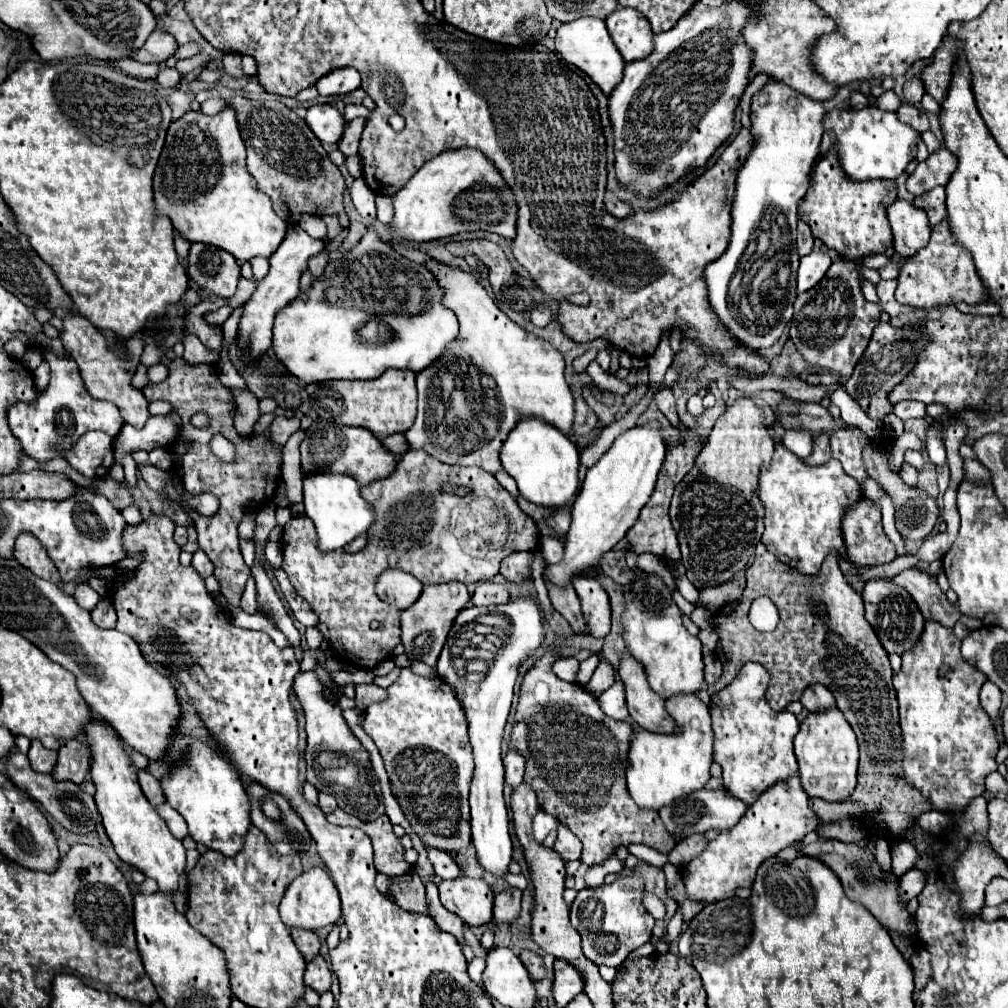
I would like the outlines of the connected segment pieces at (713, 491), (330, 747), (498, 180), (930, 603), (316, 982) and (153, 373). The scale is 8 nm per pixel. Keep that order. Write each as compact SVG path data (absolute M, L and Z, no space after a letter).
M738 398L718 418L694 470L676 486L670 520L678 534L686 576L698 590L728 582L754 556L754 548L764 532L758 476L762 466L770 464L772 454L774 440L768 434L762 410L748 398Z
M298 672L294 676L292 686L304 718L306 718L306 780L316 786L318 792L332 794L338 800L344 800L344 810L364 822L372 822L384 814L384 796L380 782L372 770L370 754L360 744L360 740L352 734L350 726L342 716L342 708L332 704L324 694L324 684L316 676L316 672Z
M474 148L446 150L434 156L392 200L394 232L418 244L468 230L486 230L510 240L516 236L516 198L492 160Z
M908 568L896 578L892 578L892 582L908 590L926 620L936 620L952 628L962 618L960 608L950 606L946 594L940 590L940 586L930 574L920 572L918 568Z
M316 956L308 966L306 966L306 974L304 974L304 984L308 988L312 988L318 994L324 994L330 990L332 986L332 972L326 964L326 960L322 956Z
M156 364L148 368L148 378L150 382L164 382L168 378L168 366L164 364Z

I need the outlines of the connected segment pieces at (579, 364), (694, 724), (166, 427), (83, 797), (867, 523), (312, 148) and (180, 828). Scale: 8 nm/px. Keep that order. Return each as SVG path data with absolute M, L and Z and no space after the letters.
M590 349L586 354L582 354L582 356L574 358L574 372L584 372L584 370L588 368L588 364L596 358L597 353L597 349Z
M674 696L666 702L666 710L672 716L676 728L672 734L656 734L648 730L634 730L628 750L628 792L640 808L660 810L680 796L692 794L704 788L710 780L712 764L712 726L708 706L696 696Z
M150 416L146 426L142 430L136 430L134 426L124 426L120 434L114 438L114 456L116 462L124 454L132 454L134 450L154 450L156 446L164 448L170 446L178 436L178 424L172 420L172 416Z
M12 752L12 756L8 756L8 774L12 778L12 782L28 792L34 800L38 800L44 810L60 824L64 826L66 830L74 832L74 834L90 834L96 830L96 822L100 822L100 814L96 810L96 804L94 804L94 798L86 792L80 790L80 786L72 784L72 782L56 782L50 774L38 774L30 768L30 762L28 758L22 754L22 752Z
M860 498L854 506L850 506L844 516L842 516L842 536L844 536L844 544L846 544L846 558L854 564L854 566L876 566L876 564L886 564L892 562L898 554L894 544L890 542L890 538L884 534L882 528L882 514L880 514L880 506L870 502L868 498Z
M234 96L228 100L228 106L236 112L238 128L248 150L248 172L256 178L258 188L272 200L274 212L282 220L296 224L302 214L342 214L344 178L304 118L286 108L278 98L248 100Z
M166 802L166 804L162 804L162 806L158 806L156 808L158 810L158 814L166 820L166 824L168 824L168 830L172 832L172 836L174 838L178 838L178 840L184 840L186 836L188 836L188 828L186 828L186 822L184 822L184 818Z

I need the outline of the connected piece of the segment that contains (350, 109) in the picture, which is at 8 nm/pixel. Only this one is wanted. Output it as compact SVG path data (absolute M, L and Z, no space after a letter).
M348 104L346 106L346 110L344 110L344 118L346 118L346 122L350 122L350 120L354 120L356 116L364 116L364 118L368 118L370 116L370 110L366 108L366 106L354 106L354 104Z

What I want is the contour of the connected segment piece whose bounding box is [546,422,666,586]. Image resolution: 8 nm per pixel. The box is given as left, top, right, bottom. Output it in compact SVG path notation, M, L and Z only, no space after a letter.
M650 422L624 432L612 444L612 448L586 472L582 488L572 506L572 524L566 538L564 560L556 566L548 566L548 582L566 586L584 570L598 568L602 554L612 550L638 520L640 510L652 496L664 456L666 444L662 440L662 430L656 422Z

